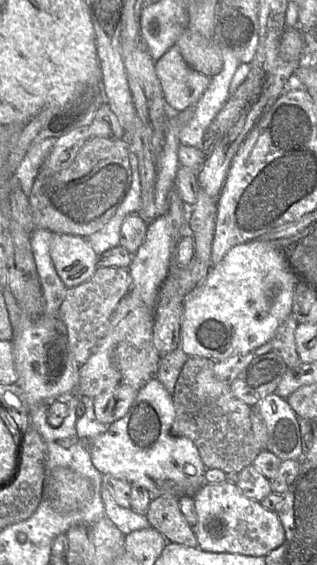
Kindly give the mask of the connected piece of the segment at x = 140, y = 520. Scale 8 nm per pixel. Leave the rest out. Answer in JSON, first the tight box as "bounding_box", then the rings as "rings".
{"bounding_box":[101,486,150,536],"rings":[[[106,486],[101,487],[101,497],[104,503],[104,514],[126,536],[127,534],[150,527],[145,514],[138,514],[130,508],[118,505]]]}

